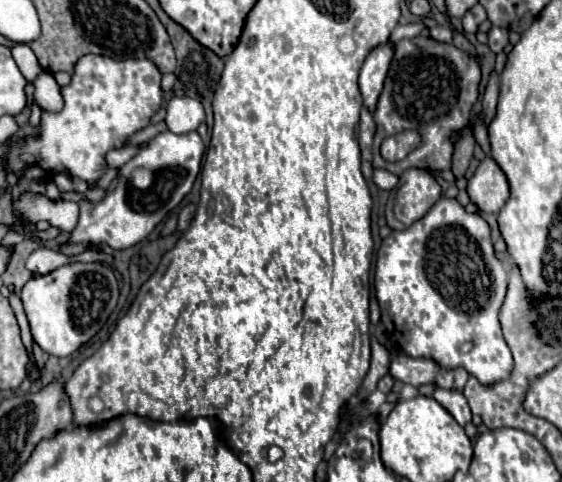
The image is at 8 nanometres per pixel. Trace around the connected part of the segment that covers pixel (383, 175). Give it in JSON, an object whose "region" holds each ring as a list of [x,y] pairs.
{"region":[[[376,169],[376,173],[374,173],[374,183],[384,191],[392,191],[398,185],[398,181],[400,181],[398,175],[394,175],[386,169]]]}

